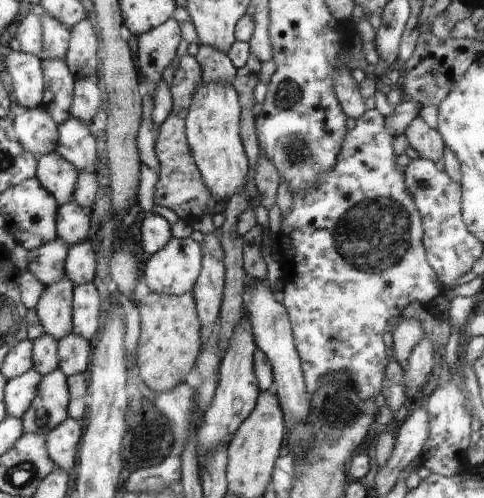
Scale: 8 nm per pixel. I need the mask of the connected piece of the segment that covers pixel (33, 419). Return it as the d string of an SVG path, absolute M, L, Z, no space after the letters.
M59 366L49 375L44 375L38 384L36 396L21 418L24 432L44 437L60 426L68 416L68 400L66 375Z

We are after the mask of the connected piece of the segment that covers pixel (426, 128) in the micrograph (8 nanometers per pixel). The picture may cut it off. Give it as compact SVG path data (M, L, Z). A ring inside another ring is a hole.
M420 115L410 122L405 135L408 138L410 147L419 152L420 159L427 159L436 163L438 159L443 158L446 147L440 134L432 129Z

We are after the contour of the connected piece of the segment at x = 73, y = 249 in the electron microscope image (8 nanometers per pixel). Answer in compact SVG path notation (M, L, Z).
M83 240L82 244L69 246L68 262L65 263L65 275L72 280L74 288L93 282L96 272L96 260L89 240Z

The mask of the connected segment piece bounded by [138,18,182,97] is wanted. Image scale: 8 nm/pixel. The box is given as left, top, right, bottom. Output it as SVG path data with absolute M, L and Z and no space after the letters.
M174 18L138 37L138 66L144 77L148 96L154 97L162 72L177 62L176 50L182 40L179 22Z

